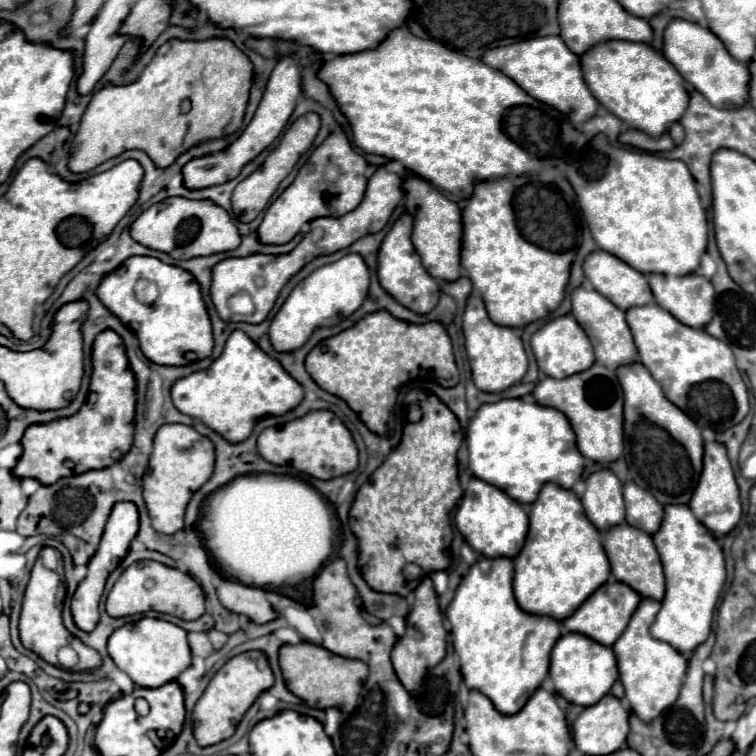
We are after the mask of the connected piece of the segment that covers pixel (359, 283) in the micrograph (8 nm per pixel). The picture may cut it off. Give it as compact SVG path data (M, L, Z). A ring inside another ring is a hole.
M347 254L341 260L311 272L303 282L293 288L293 292L271 322L269 340L275 352L295 352L309 340L309 336L317 328L337 326L343 318L349 318L357 308L361 308L367 290L369 270L359 254Z

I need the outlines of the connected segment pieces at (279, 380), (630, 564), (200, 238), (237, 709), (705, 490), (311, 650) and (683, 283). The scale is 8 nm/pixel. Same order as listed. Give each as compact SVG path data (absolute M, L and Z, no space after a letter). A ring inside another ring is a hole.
M235 330L223 354L207 370L193 372L173 384L171 400L179 412L201 420L227 442L237 444L249 438L259 416L283 416L297 408L303 400L303 386L295 382L277 360L257 348L245 332Z
M623 522L623 524L617 524L613 526L611 530L607 530L603 534L603 548L607 552L607 558L611 562L611 572L613 576L623 582L623 584L629 584L633 590L637 590L643 598L655 598L655 600L661 600L663 594L665 594L665 576L663 576L663 566L661 566L661 560L659 560L659 554L655 550L655 544L653 544L653 538Z
M167 198L147 208L129 230L131 238L151 250L169 254L175 260L189 260L195 256L211 256L219 252L235 250L241 244L239 232L229 214L209 200L185 200Z
M259 650L243 652L231 658L209 682L203 696L197 700L193 708L193 736L201 748L213 746L221 740L233 736L237 724L241 722L243 714L249 706L257 700L257 696L273 686L273 672L269 668L267 656Z
M705 442L705 456L703 456L703 472L699 476L699 484L689 500L689 508L693 510L695 518L709 528L715 538L725 536L735 528L741 518L741 502L739 502L739 488L735 482L735 474L731 462L727 458L727 448L721 442Z
M299 642L295 646L289 644L281 646L279 666L287 690L293 692L297 698L305 700L311 708L319 708L319 710L337 708L341 712L353 712L363 682L367 680L367 664L361 664L359 660L345 660L341 656L333 656L331 652L325 652L325 648L309 642Z
M649 274L649 286L653 292L655 302L671 312L677 320L691 328L703 328L711 316L713 316L713 302L715 302L715 292L711 282L701 276L701 274L687 274L687 276L669 276L669 274Z

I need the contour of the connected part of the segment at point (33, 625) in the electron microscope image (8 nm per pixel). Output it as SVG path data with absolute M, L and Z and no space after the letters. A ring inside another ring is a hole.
M41 558L35 562L27 590L25 590L25 598L23 598L23 610L21 610L21 618L19 618L19 638L27 650L35 652L37 656L41 656L45 662L49 662L53 666L57 664L57 652L61 652L63 646L69 646L77 654L77 664L81 664L81 670L74 670L74 672L93 672L101 666L99 652L87 648L78 638L71 636L69 630L61 622L61 608L63 608L61 592L65 588L63 580L65 578L63 578L61 564L55 570L49 570L43 566Z

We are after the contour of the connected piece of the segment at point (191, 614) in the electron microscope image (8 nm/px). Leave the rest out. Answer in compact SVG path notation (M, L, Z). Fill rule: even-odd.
M139 560L131 564L115 582L115 586L111 588L107 596L105 608L111 618L123 618L123 616L145 614L149 610L157 610L163 614L173 614L181 620L197 620L199 616L205 614L205 596L197 580L191 578L189 574L183 574L177 568L169 568L153 560ZM149 580L153 580L151 588L147 588Z

